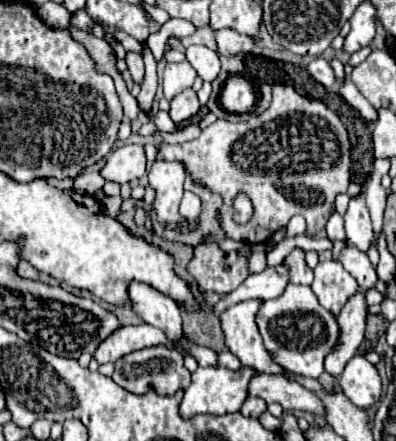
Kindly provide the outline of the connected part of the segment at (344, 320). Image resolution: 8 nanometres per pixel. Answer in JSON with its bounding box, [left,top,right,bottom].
[324,290,368,376]

